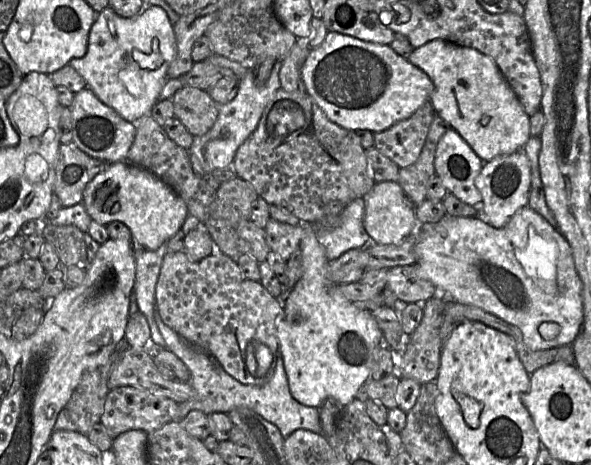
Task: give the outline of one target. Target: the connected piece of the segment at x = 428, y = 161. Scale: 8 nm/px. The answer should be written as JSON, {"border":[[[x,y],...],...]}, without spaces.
{"border":[[[434,116],[418,159],[412,165],[400,168],[397,183],[414,206],[427,199],[427,183],[435,176],[436,148],[441,137],[449,129],[451,128],[441,117]]]}

